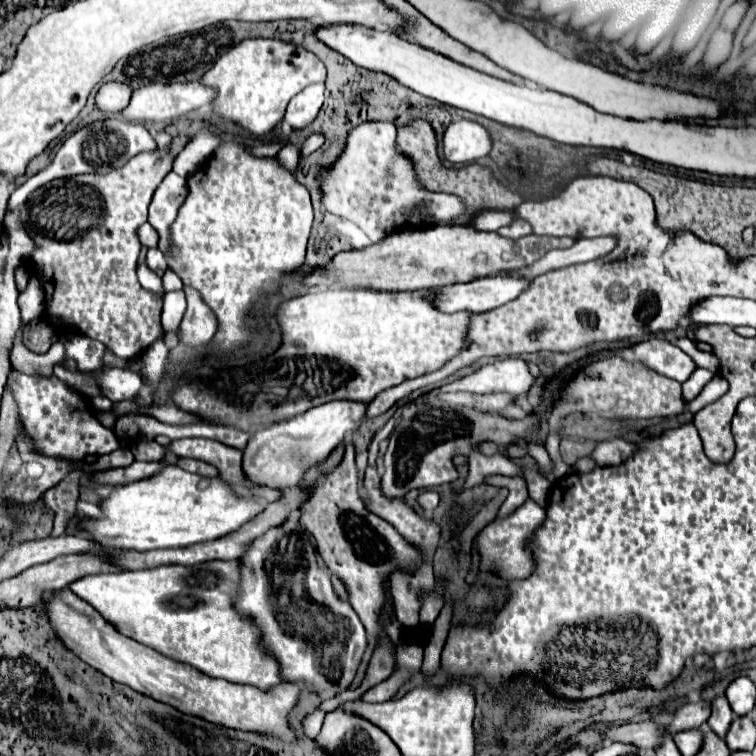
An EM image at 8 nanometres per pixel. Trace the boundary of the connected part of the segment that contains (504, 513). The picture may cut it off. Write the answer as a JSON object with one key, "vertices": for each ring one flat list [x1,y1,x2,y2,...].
{"vertices":[[495,475,490,476,486,483,492,486,507,488,509,491,508,497,499,509,496,518,507,517,529,498,526,482,523,478]]}

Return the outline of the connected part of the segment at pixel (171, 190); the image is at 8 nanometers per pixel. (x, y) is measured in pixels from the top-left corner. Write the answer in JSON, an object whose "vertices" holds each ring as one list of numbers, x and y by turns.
{"vertices":[[169,172,159,188,155,190,155,196,149,206,149,224,159,232,158,248,169,254,171,248,171,235,169,226,173,224,181,204,187,198,187,180,177,176,175,172]]}

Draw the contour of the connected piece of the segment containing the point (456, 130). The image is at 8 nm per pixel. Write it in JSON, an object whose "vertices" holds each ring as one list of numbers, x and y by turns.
{"vertices":[[453,120,443,132,443,158,453,166,467,166,485,158,491,138,483,126,471,120]]}

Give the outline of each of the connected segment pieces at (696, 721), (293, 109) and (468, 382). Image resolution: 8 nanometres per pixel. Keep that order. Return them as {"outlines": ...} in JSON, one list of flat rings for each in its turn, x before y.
{"outlines":[[[699,700,697,704,695,702,687,702,683,704,679,710,673,712,673,718,669,724,665,724,665,730,669,734,677,734,681,730,691,730,691,728,699,728,707,716,709,716,709,704]],[[311,84,311,88,305,88,295,96,295,100,291,100,285,112,285,122,289,122,293,130,301,132,313,124,323,104,323,90,323,84]],[[519,358,497,360,483,366,471,376,445,384,445,392,471,392,471,394,495,394,507,392,515,398,527,394,535,386,537,378,529,372,529,366]]]}

